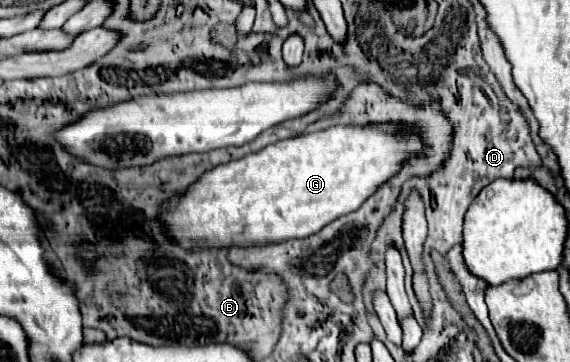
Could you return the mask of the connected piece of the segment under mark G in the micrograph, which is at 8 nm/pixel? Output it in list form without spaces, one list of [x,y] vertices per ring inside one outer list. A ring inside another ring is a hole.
[[[380,122],[364,126],[332,126],[328,130],[278,140],[256,154],[222,164],[206,172],[186,194],[172,198],[166,206],[166,226],[182,246],[206,242],[206,246],[254,246],[306,238],[340,216],[358,210],[384,182],[392,180],[410,158],[426,154],[426,142],[418,126],[404,122]]]

